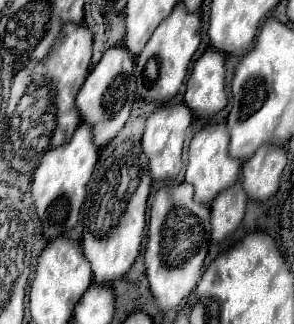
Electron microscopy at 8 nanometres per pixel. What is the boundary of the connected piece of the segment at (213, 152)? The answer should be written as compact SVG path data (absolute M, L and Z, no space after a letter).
M211 123L205 125L199 133L195 133L195 137L191 139L189 145L189 161L187 161L187 173L185 173L185 183L191 183L195 187L195 201L203 203L203 205L211 205L211 201L215 199L215 195L219 195L219 191L231 187L231 183L237 181L239 177L239 169L241 169L241 161L233 159L227 151L229 147L229 135L227 135L227 127L225 123Z

